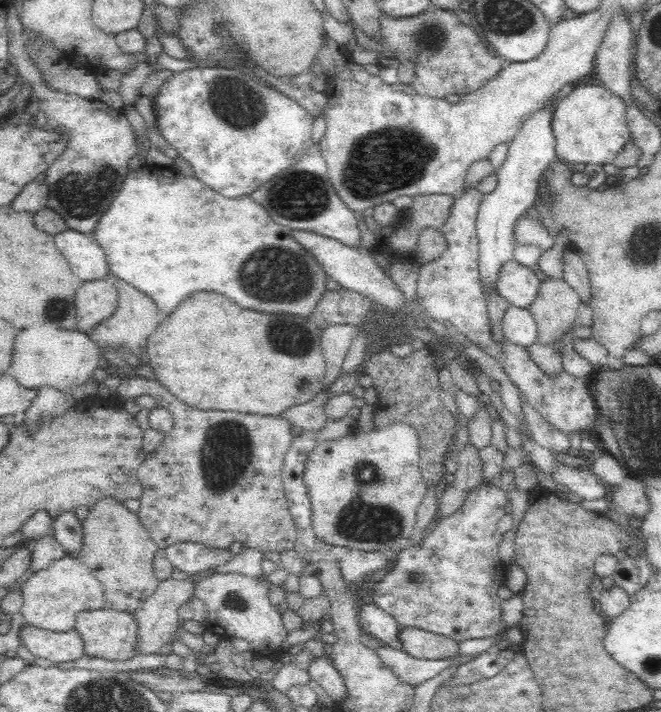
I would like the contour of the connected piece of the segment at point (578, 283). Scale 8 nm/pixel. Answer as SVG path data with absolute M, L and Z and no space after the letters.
M573 247L563 249L563 279L578 293L580 302L591 304L588 269Z

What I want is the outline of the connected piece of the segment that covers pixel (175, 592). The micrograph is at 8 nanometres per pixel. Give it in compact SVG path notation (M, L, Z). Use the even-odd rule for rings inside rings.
M189 575L187 579L177 580L172 577L159 581L157 589L144 600L142 606L133 612L137 625L138 655L157 654L164 644L176 637L176 632L182 625L178 609L194 596L196 586L193 579L197 575Z

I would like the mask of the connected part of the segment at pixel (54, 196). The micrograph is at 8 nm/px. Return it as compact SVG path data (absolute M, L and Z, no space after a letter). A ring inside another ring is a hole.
M20 2L7 3L6 24L8 26L9 62L17 69L18 76L24 82L30 83L30 88L32 88L31 95L36 96L40 100L39 109L33 116L31 124L36 128L52 128L68 136L67 145L62 154L52 162L45 172L46 178L44 178L44 182L49 186L49 198L45 202L45 206L55 210L64 219L68 229L81 232L82 234L92 234L96 223L109 209L113 198L116 198L118 191L124 184L124 179L130 174L128 160L138 153L135 131L127 121L124 107L113 109L100 99L86 100L75 94L54 90L44 83L44 79L40 75L40 69L34 65L32 57L26 51L27 40L20 22L20 10Z

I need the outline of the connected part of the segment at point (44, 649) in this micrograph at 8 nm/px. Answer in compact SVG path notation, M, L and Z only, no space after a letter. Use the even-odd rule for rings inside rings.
M26 625L19 632L20 643L34 655L36 661L45 659L52 665L84 658L84 643L75 629L54 632Z

